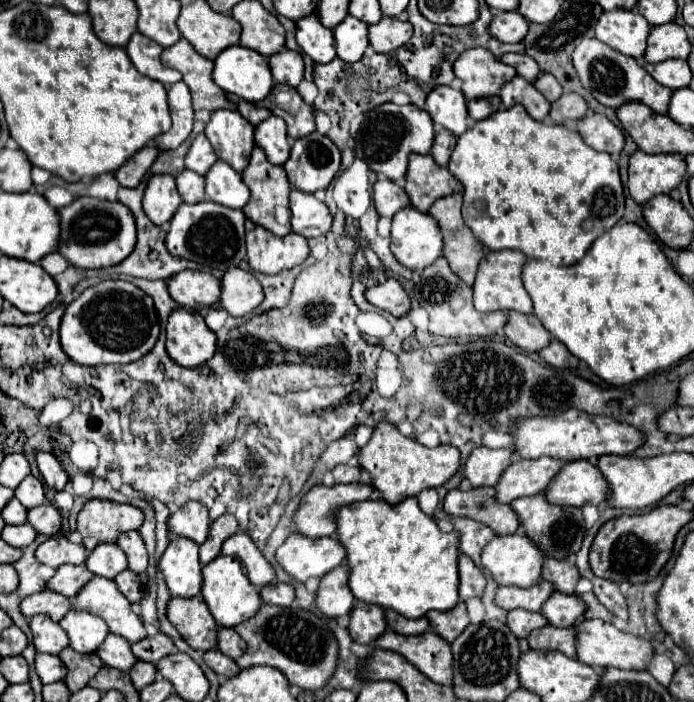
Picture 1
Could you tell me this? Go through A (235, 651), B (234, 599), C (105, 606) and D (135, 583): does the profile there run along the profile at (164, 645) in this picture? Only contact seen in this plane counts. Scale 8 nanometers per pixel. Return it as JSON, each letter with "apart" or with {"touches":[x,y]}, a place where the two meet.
{"A":"apart","B":"apart","C":{"touches":[138,640]},"D":"apart"}

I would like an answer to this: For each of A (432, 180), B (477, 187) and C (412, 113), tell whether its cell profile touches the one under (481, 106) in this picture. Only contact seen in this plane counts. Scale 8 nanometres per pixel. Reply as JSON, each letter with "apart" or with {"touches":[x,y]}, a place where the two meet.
{"A":"apart","B":{"touches":[489,116]},"C":"apart"}

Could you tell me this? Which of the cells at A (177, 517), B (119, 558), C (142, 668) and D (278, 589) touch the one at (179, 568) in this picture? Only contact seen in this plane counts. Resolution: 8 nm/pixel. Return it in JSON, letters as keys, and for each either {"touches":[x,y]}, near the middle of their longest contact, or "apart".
{"A":{"touches":[186,537]},"B":"apart","C":"apart","D":"apart"}

